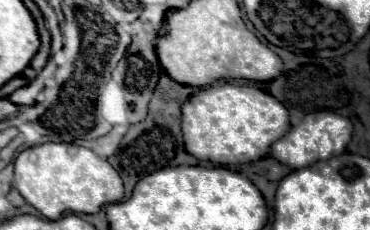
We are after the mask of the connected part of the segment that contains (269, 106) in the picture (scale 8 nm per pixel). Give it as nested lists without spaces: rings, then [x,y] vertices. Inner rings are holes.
[[[223,83],[201,89],[193,99],[183,103],[183,141],[187,153],[215,165],[239,165],[265,157],[273,145],[289,129],[289,111],[273,95],[251,87]]]

